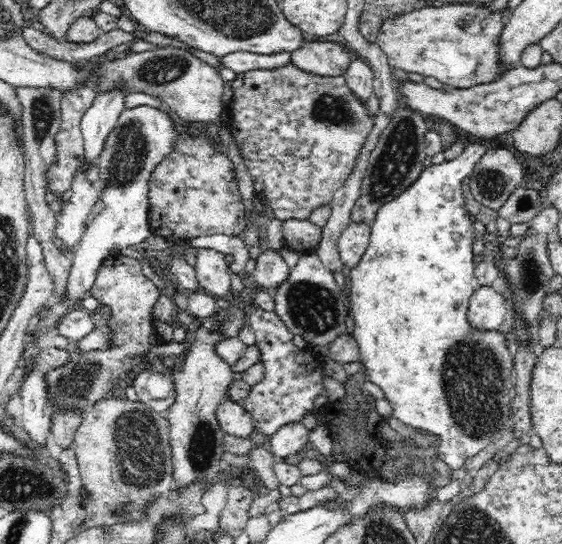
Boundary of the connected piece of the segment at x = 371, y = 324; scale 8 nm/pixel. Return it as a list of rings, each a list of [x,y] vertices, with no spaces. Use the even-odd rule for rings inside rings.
[[[481,143],[467,144],[455,159],[451,161],[444,161],[441,164],[433,164],[430,167],[425,167],[421,171],[421,175],[417,177],[417,181],[407,187],[400,197],[397,197],[389,203],[385,203],[379,211],[377,211],[376,218],[371,224],[370,243],[367,250],[364,251],[363,257],[355,267],[349,271],[349,279],[344,286],[344,293],[348,304],[350,306],[351,316],[349,325],[353,330],[353,337],[358,344],[360,352],[360,362],[366,369],[368,380],[372,381],[383,389],[385,399],[393,405],[393,416],[397,417],[399,421],[403,421],[415,429],[419,429],[422,433],[433,433],[437,435],[441,441],[469,441],[469,437],[475,437],[477,441],[473,443],[439,443],[438,455],[450,467],[452,473],[451,479],[459,480],[461,487],[468,487],[473,482],[473,472],[465,470],[463,464],[465,459],[477,455],[480,451],[485,450],[485,447],[495,439],[495,435],[501,429],[509,426],[511,420],[511,411],[513,410],[513,403],[515,394],[514,376],[511,375],[514,371],[514,358],[511,355],[508,347],[508,339],[503,333],[496,332],[482,332],[475,328],[469,320],[469,301],[470,297],[475,293],[479,287],[475,280],[475,263],[473,263],[473,244],[476,241],[474,220],[465,210],[465,199],[463,197],[463,189],[461,188],[461,181],[469,176],[474,170],[475,165],[487,149]]]

